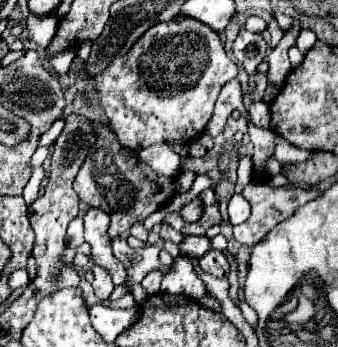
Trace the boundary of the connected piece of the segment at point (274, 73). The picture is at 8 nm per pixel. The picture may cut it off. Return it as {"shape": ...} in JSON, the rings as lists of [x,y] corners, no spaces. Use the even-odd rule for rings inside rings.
{"shape":[[[298,22],[294,24],[294,28],[290,32],[284,34],[284,38],[280,40],[280,44],[268,54],[268,64],[270,64],[270,70],[268,70],[268,78],[272,82],[278,82],[280,78],[286,78],[288,72],[290,72],[290,62],[288,62],[288,50],[290,46],[294,46],[296,38],[300,34],[300,26]]]}

